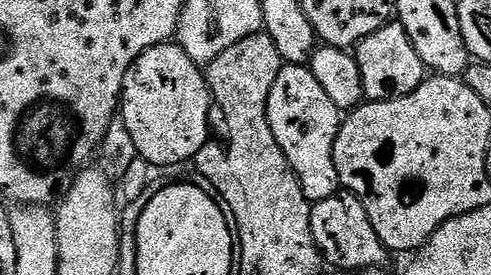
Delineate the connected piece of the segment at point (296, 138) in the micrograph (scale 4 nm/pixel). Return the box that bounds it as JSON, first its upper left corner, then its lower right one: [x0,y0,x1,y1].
[267,65,343,204]

